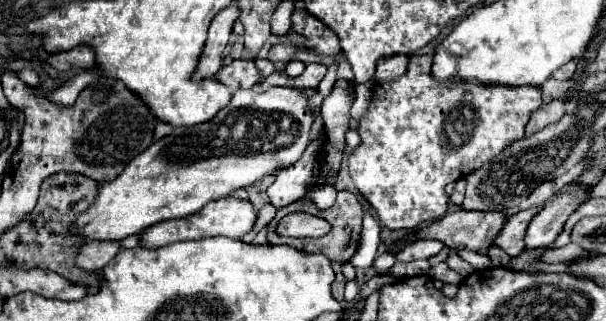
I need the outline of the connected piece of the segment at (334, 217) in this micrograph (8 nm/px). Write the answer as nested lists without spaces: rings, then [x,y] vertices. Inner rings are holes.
[[[338,192],[334,206],[328,208],[328,210],[318,210],[312,202],[306,202],[306,200],[298,200],[298,202],[294,202],[294,204],[290,204],[290,206],[278,210],[276,218],[268,224],[268,234],[266,234],[266,236],[268,236],[268,244],[274,244],[274,246],[276,246],[276,244],[290,244],[290,246],[296,246],[298,250],[308,252],[308,254],[318,254],[318,252],[320,252],[320,254],[328,256],[328,260],[332,262],[334,274],[336,274],[336,280],[334,280],[334,284],[332,284],[332,296],[334,296],[338,302],[342,302],[342,300],[344,300],[344,284],[346,284],[346,280],[344,280],[344,276],[342,276],[342,272],[340,272],[340,266],[354,256],[354,252],[356,252],[356,248],[358,248],[358,240],[360,240],[360,228],[362,228],[362,206],[360,206],[358,198],[356,198],[352,192]],[[290,212],[306,212],[306,214],[324,218],[324,220],[332,226],[332,230],[330,230],[326,236],[322,236],[322,238],[284,238],[284,236],[278,236],[278,234],[276,234],[276,224],[278,224],[278,220],[280,220],[282,216],[286,216],[286,214],[290,214]]]

